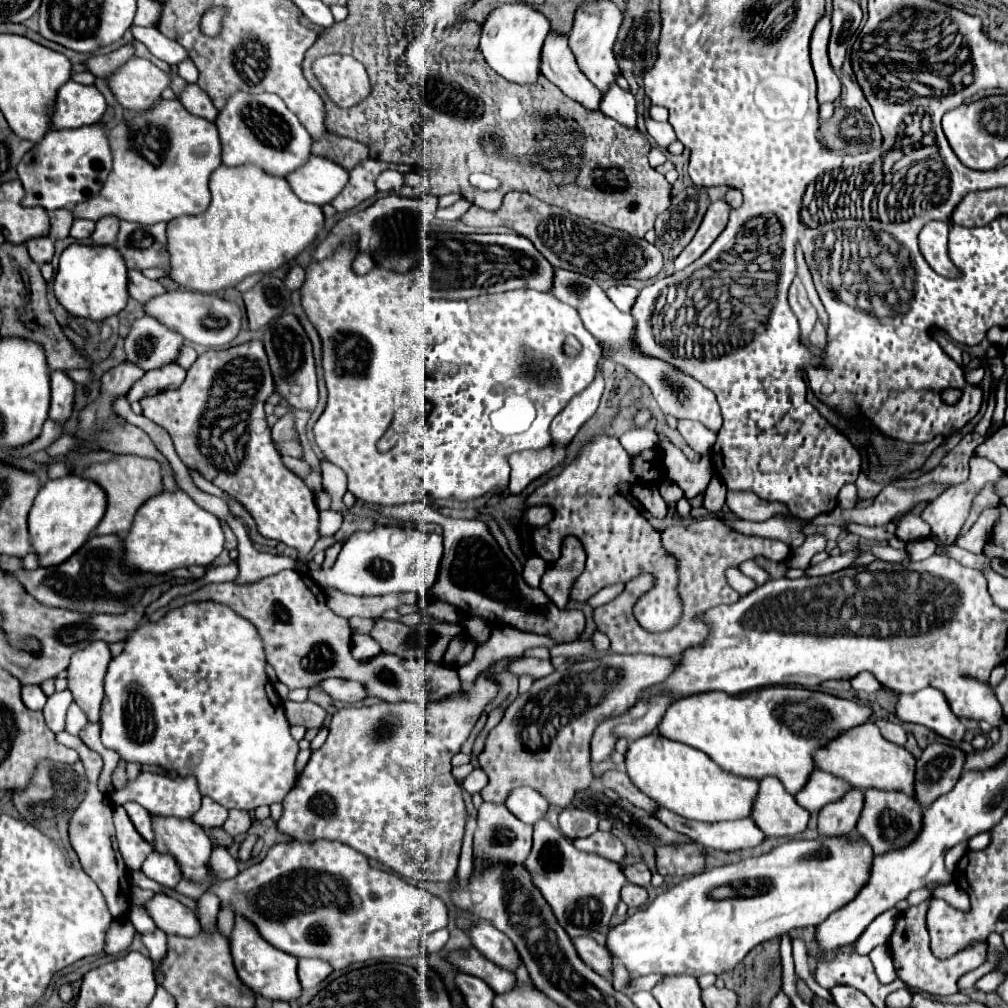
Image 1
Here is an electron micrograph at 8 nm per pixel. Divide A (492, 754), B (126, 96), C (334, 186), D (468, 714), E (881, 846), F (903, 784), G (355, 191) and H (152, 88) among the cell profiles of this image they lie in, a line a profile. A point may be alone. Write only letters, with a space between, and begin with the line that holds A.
A
B H
C
D
E
F
G

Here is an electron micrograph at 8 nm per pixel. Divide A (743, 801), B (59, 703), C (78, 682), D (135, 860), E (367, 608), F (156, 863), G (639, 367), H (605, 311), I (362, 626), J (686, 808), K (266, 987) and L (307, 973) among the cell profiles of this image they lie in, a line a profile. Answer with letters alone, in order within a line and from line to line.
A J
B
C
D
E
F
G H
I
K
L

